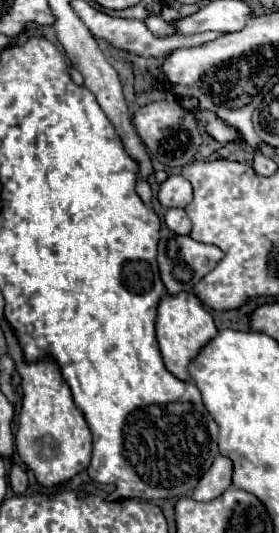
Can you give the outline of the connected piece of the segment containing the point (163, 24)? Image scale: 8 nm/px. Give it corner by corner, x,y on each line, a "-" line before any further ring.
147,17
143,23
149,27
149,31
151,31
153,35
173,33
173,25
167,25
167,21
161,21
159,17

